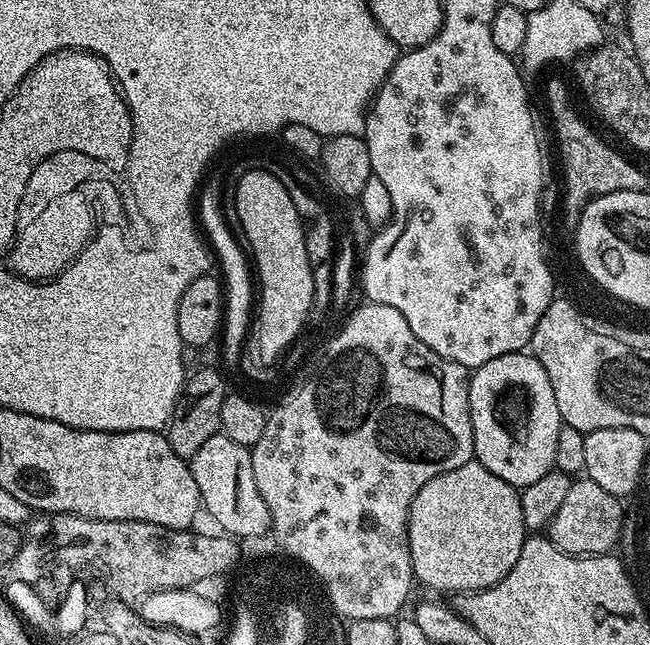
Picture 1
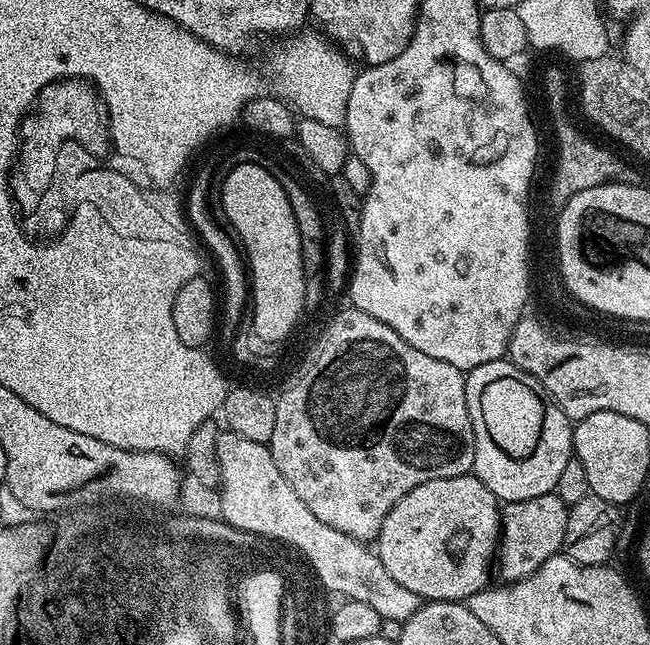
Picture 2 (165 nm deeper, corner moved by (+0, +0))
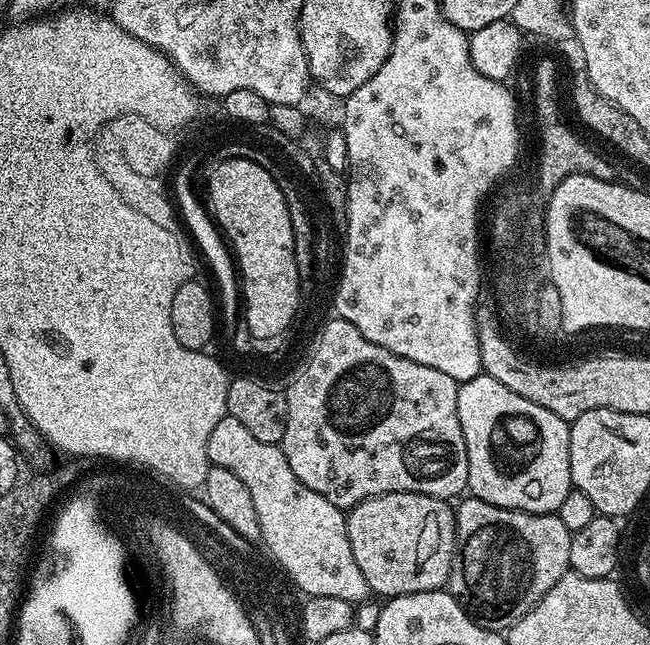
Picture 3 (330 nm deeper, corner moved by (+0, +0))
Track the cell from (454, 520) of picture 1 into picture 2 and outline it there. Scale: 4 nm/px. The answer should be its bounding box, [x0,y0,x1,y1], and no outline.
[374,474,501,602]

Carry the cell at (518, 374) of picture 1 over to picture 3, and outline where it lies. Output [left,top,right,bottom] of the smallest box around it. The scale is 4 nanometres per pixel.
[458,374,573,513]

